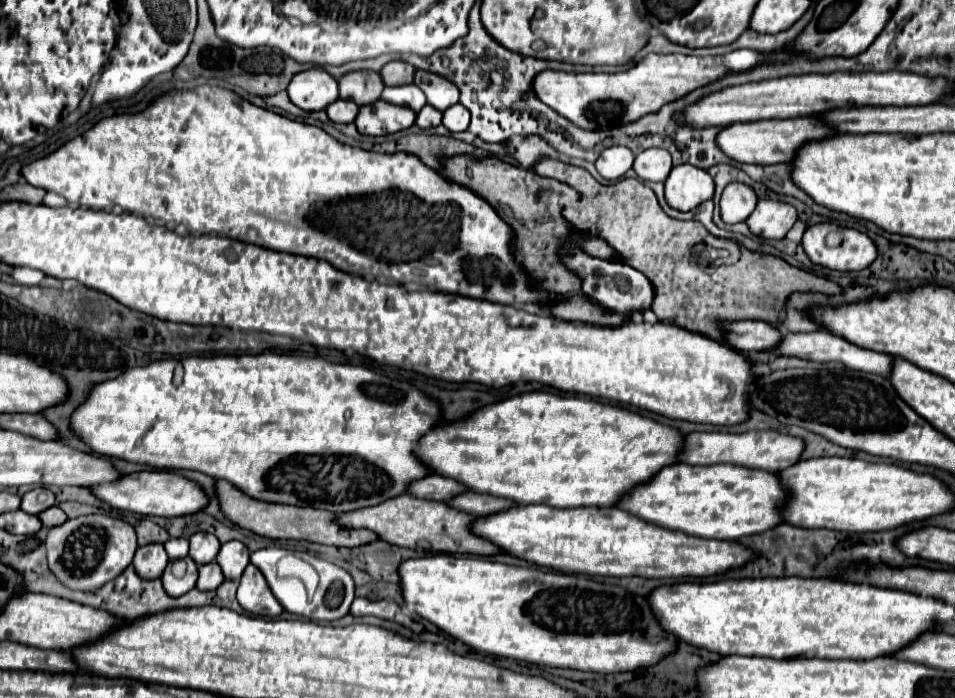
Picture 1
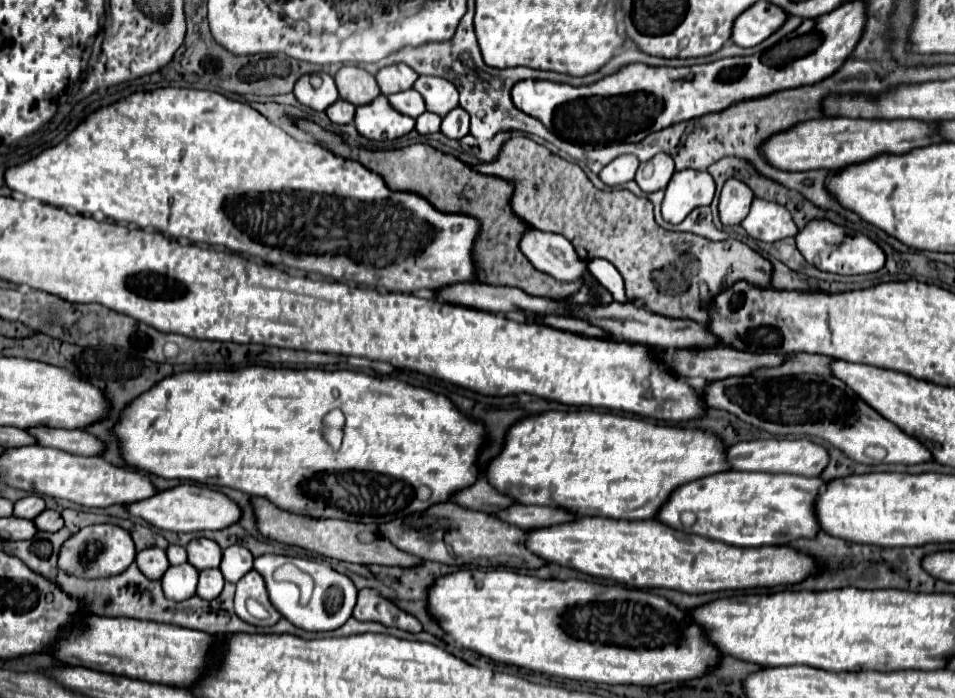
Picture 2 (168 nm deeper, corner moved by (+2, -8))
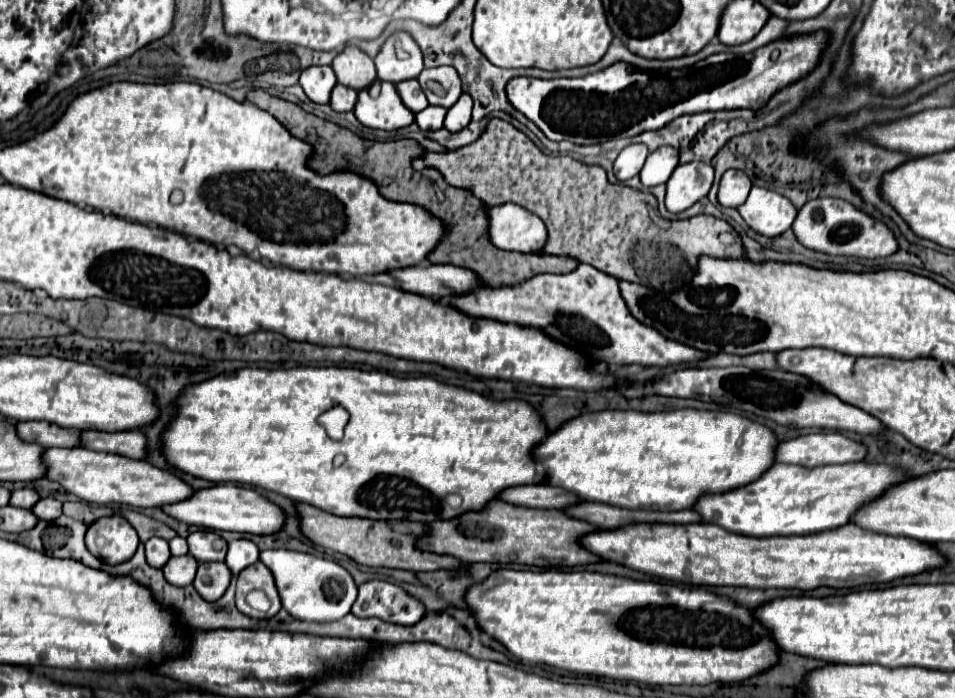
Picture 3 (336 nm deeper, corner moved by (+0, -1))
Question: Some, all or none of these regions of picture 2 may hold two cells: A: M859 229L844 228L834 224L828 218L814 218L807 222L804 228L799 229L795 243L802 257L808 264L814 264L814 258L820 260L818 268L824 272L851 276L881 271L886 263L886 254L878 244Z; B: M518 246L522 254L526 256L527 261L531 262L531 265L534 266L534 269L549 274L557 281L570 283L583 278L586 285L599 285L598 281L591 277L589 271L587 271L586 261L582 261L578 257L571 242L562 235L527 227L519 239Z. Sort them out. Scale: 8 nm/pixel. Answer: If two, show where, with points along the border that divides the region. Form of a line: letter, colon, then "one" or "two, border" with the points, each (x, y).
A: one
B: one

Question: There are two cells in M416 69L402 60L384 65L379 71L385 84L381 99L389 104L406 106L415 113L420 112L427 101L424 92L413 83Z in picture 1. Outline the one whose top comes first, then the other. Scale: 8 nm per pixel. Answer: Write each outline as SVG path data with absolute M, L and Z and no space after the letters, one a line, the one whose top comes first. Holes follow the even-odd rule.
M395 60L384 65L379 73L385 86L395 87L413 83L416 69L412 64L408 64L408 62Z
M414 83L403 86L385 86L381 99L398 106L406 106L415 113L420 112L427 105L426 96Z

